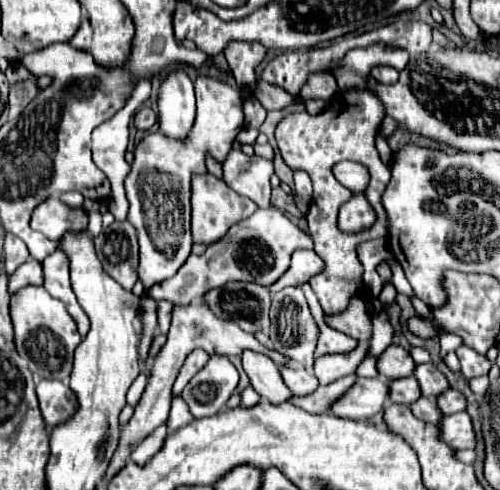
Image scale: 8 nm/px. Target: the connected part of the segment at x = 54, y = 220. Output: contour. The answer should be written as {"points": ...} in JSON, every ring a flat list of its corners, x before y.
{"points":[[47,199,41,203,31,217,31,229,43,233,51,241,61,241,67,233,83,233,87,231,87,211,69,207,59,199]]}

